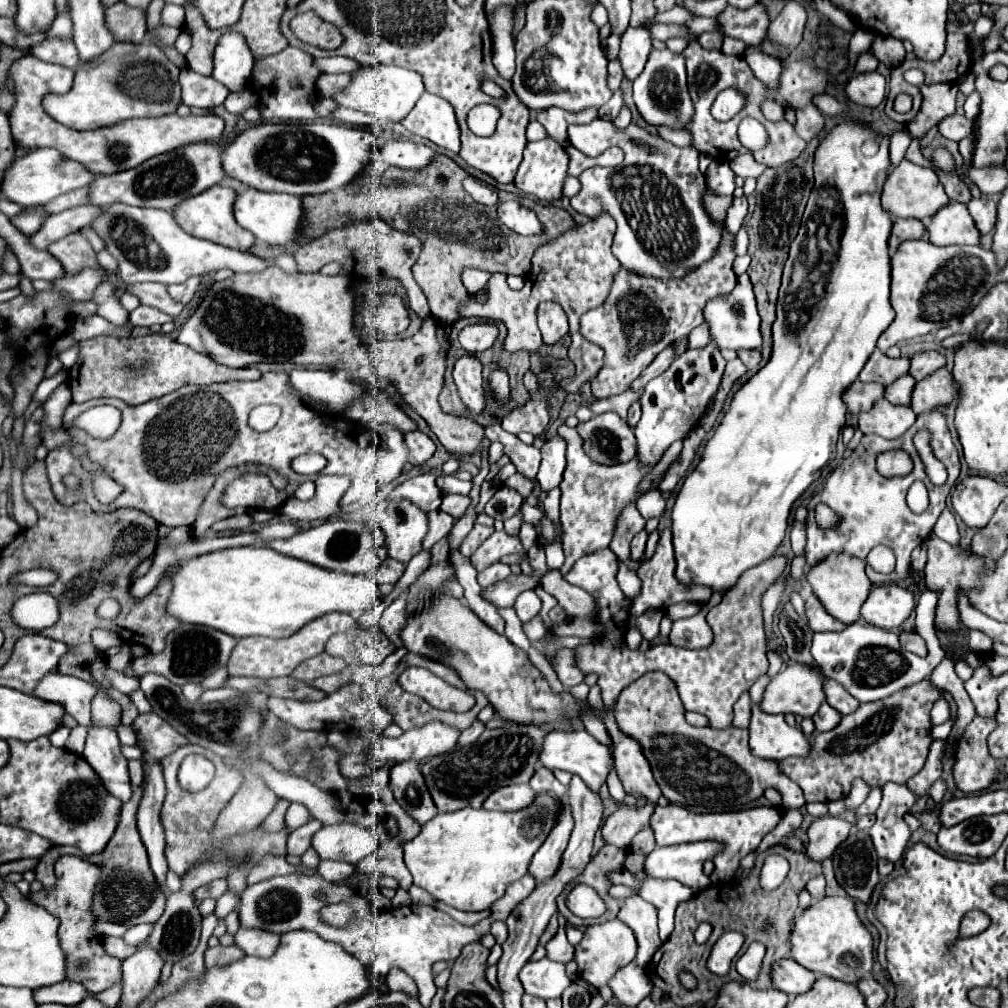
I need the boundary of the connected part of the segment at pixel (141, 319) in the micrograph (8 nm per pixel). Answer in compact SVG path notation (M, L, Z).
M139 306L129 314L129 320L133 326L153 326L153 324L165 324L171 322L173 318L167 316L165 312L151 308L151 306Z

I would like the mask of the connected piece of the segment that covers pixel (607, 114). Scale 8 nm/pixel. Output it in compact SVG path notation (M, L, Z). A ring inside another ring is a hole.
M617 90L617 92L613 94L613 98L611 98L605 106L599 108L599 116L605 118L605 120L615 120L615 116L619 114L621 104L623 104L623 96L621 96L621 90Z

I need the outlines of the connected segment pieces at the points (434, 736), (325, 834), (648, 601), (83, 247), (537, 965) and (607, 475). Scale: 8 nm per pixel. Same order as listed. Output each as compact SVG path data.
M429 722L425 726L403 732L399 738L379 736L371 746L371 764L381 768L389 760L425 760L437 754L451 752L457 746L461 732L443 722Z
M355 822L327 824L313 836L313 848L323 860L357 864L377 850L377 836Z
M665 528L661 532L659 544L655 548L655 554L641 562L641 568L639 568L637 574L639 574L641 582L643 582L643 588L641 588L641 594L637 598L633 598L633 602L631 602L631 614L633 616L641 616L649 608L667 610L671 604L685 602L685 600L697 600L701 604L707 604L707 600L713 594L713 590L709 586L683 584L683 582L677 580L677 576L675 576L675 556L673 556L673 544L671 544L671 530L669 528Z
M73 232L47 248L65 268L67 274L79 274L85 268L97 268L97 256L81 232Z
M549 958L529 960L519 972L519 980L527 994L543 1000L559 998L563 990L571 984L571 980L565 974L565 966Z
M565 424L559 426L557 434L565 438L567 442L567 466L563 472L563 482L559 484L561 488L561 542L565 562L559 569L562 576L573 567L576 562L595 550L607 548L613 536L613 526L627 502L637 500L637 484L643 480L643 476L649 472L649 468L637 468L637 458L633 458L627 464L615 464L615 466L601 466L593 464L581 448L581 438L577 436L575 428L567 428Z

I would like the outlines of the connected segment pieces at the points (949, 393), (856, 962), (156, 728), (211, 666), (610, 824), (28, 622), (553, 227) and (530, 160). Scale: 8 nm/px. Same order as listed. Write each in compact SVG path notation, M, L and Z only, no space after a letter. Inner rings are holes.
M939 368L937 372L929 374L927 378L915 384L911 394L911 408L915 414L921 414L925 410L933 410L943 404L949 404L955 396L957 396L957 388L951 372Z
M825 896L795 916L789 946L789 956L817 976L831 976L857 984L857 980L873 968L873 938L859 922L855 914L855 900L849 900L849 896Z
M155 712L149 714L139 714L133 722L133 730L141 740L149 740L149 756L161 760L167 754L175 752L181 746L187 746L189 740L179 734L165 718L161 718Z
M181 624L179 628L175 628L173 632L167 634L165 644L167 644L165 650L159 652L159 654L147 654L143 658L133 660L133 664L131 664L133 672L137 676L143 676L145 672L157 672L157 674L169 678L173 684L183 686L183 684L189 684L189 682L201 682L203 678L207 678L215 670L223 668L227 664L229 654L233 650L233 646L237 644L237 640L233 636L229 636L225 632L219 632L215 628L209 628L209 626Z
M647 802L643 806L619 806L613 814L607 816L603 824L603 838L607 844L627 848L633 836L645 828L649 828L649 820L655 812L655 804Z
M47 592L29 594L15 602L11 616L25 630L43 630L57 622L59 606L57 600Z
M437 154L435 160L421 172L405 172L405 170L399 170L399 168L393 168L393 166L385 166L385 164L375 164L373 168L365 168L353 182L349 182L347 186L339 188L339 190L331 190L331 192L325 192L325 194L313 194L313 196L303 196L301 202L303 202L303 222L301 222L301 238L297 238L297 242L289 244L287 248L283 246L261 246L261 244L253 244L251 246L251 254L253 256L259 256L263 260L271 260L275 256L281 256L281 254L293 254L299 246L323 236L327 230L331 228L337 228L337 226L345 226L345 224L351 224L351 222L363 222L363 220L371 220L373 216L385 220L389 226L401 230L401 232L407 232L407 234L413 234L421 240L421 254L419 254L419 260L415 262L415 268L413 268L413 276L417 280L417 284L421 286L423 294L427 296L429 300L429 308L431 308L431 314L443 322L443 324L453 324L457 320L457 308L460 304L468 298L468 292L463 288L461 284L461 272L465 268L479 268L479 270L487 270L487 272L503 272L503 274L519 274L523 276L525 272L529 272L529 264L531 264L531 256L533 256L533 250L547 242L549 238L569 230L575 226L573 218L569 216L569 212L565 212L563 208L557 208L553 204L541 204L541 202L533 202L531 208L535 210L537 218L541 220L545 232L543 234L537 234L537 236L521 236L517 232L511 232L507 226L503 226L499 220L497 220L497 214L495 214L495 206L483 206L483 204L477 204L461 186L459 180L467 178L469 174L457 166L451 158L443 156L443 154ZM393 176L407 176L413 180L413 186L409 188L387 188L385 186L385 180L387 178L393 178Z
M553 138L537 140L533 148L524 149L514 184L524 194L533 195L541 202L553 202L561 196L567 162L567 152Z

